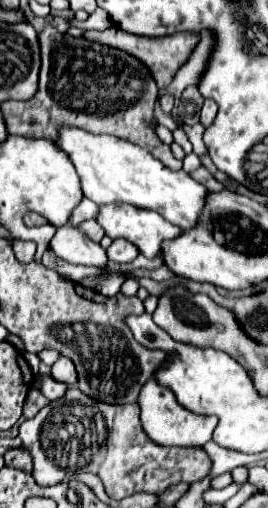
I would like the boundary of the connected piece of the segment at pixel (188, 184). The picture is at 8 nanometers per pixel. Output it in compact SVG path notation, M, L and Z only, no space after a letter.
M61 126L53 142L63 150L81 178L83 196L95 204L111 204L123 200L139 208L157 210L165 220L179 226L181 230L193 228L203 208L203 194L207 192L195 182L185 170L171 170L153 158L147 150L117 138L117 136L95 136L75 126Z

